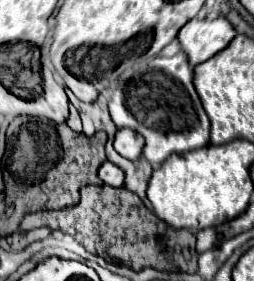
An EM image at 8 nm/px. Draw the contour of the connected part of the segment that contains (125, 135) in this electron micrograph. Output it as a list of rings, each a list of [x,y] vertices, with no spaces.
[[[118,129],[114,135],[114,149],[126,159],[140,159],[138,151],[142,151],[142,135],[130,129]]]

